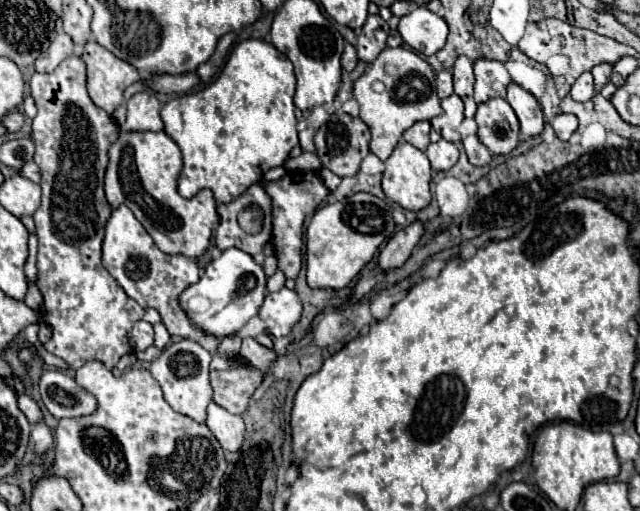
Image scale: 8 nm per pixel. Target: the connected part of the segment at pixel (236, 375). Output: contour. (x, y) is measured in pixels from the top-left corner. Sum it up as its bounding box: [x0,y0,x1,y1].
[210,367,262,413]

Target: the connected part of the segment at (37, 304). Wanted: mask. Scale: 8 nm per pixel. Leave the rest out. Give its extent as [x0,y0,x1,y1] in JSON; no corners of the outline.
[24,283,42,309]

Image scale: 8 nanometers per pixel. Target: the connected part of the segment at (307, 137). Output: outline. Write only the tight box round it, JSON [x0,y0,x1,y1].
[300,129,316,153]

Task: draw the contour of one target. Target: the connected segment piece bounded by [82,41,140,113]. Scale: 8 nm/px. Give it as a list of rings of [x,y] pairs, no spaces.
[[[88,41],[84,45],[82,61],[86,63],[88,73],[88,93],[92,101],[108,113],[112,113],[124,101],[122,91],[140,79],[132,65],[118,59],[96,41]]]

